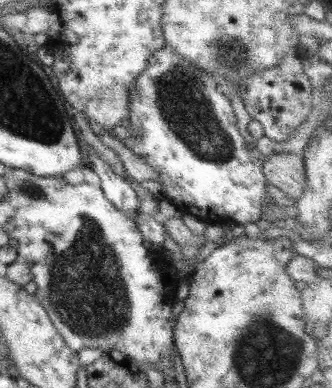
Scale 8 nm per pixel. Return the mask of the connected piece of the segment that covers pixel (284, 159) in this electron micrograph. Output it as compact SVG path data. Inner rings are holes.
M301 153L269 154L261 164L265 180L289 199L300 199L305 191Z

